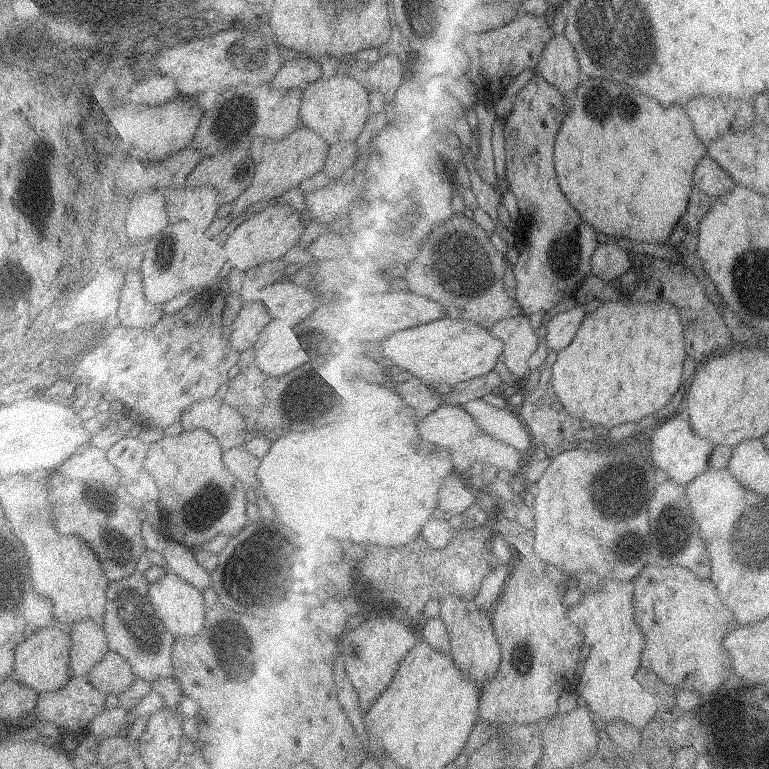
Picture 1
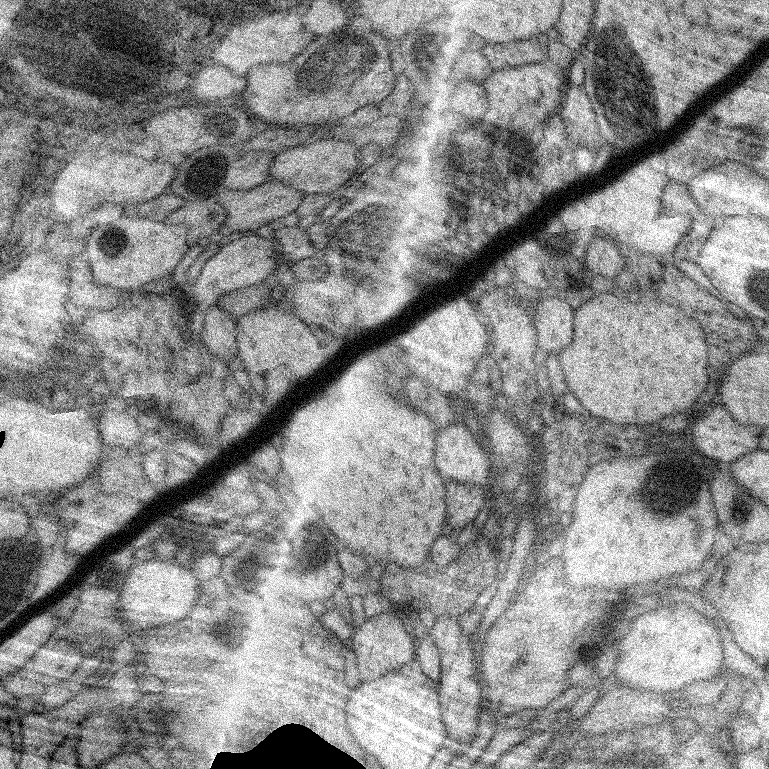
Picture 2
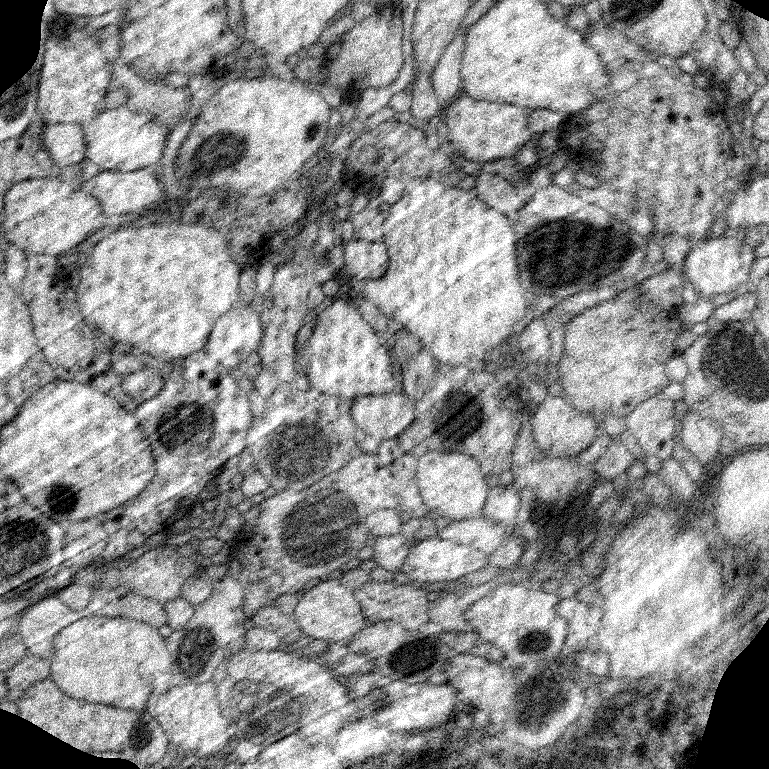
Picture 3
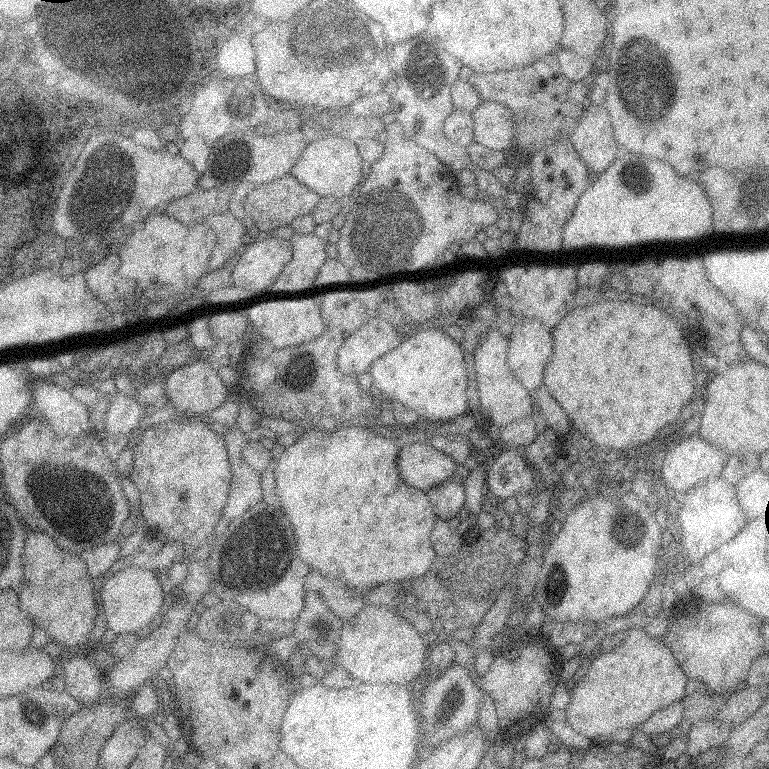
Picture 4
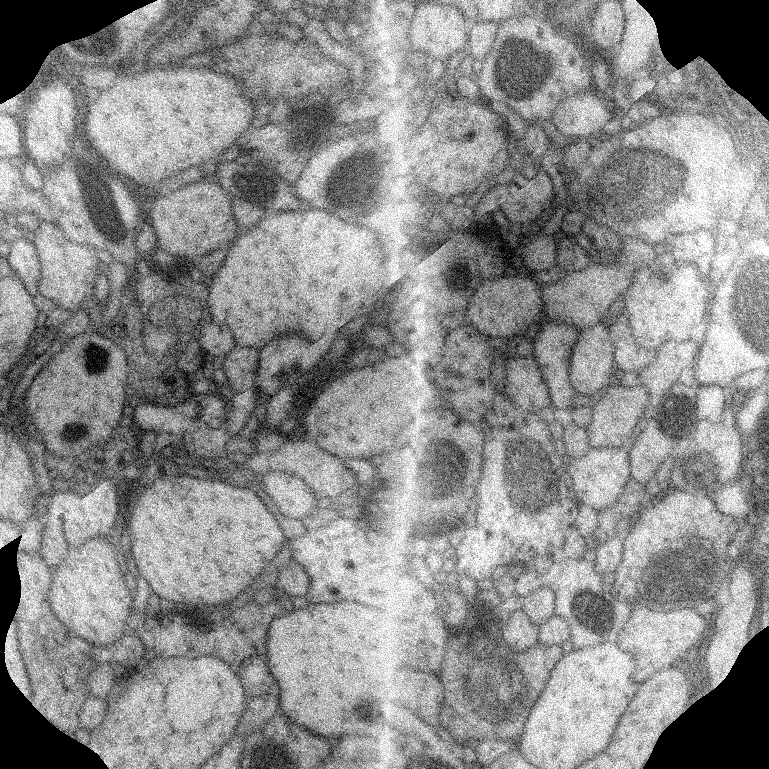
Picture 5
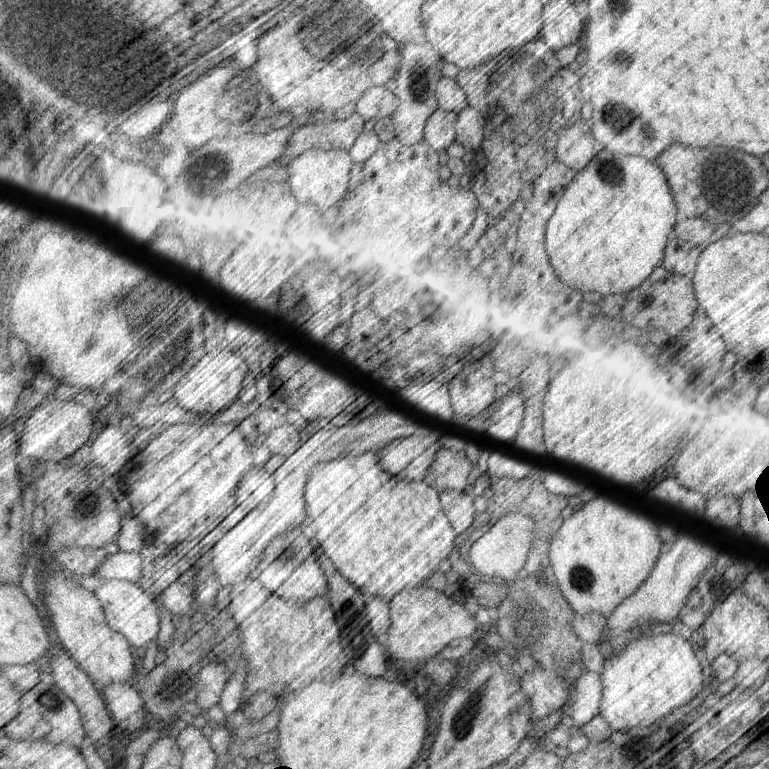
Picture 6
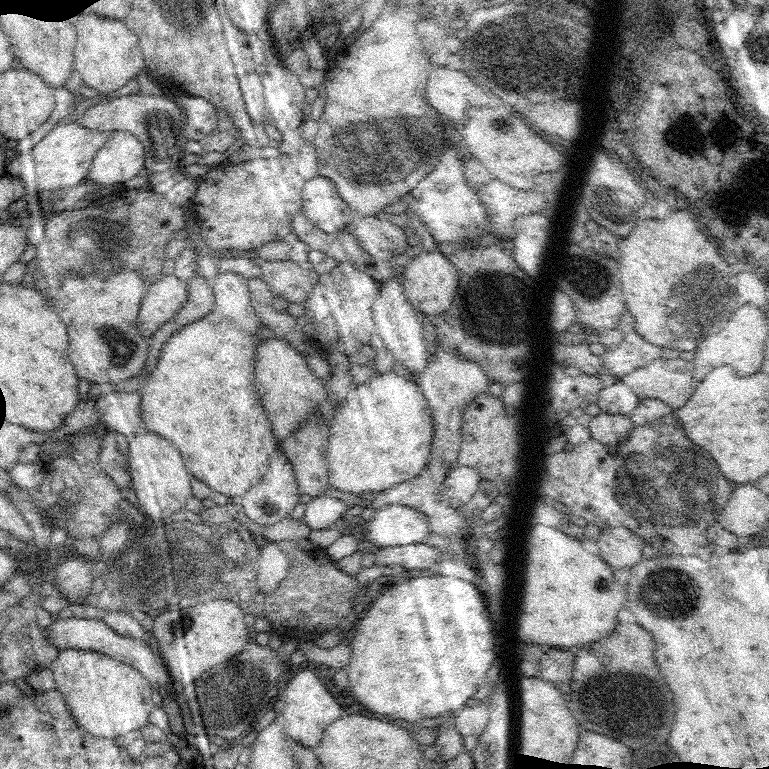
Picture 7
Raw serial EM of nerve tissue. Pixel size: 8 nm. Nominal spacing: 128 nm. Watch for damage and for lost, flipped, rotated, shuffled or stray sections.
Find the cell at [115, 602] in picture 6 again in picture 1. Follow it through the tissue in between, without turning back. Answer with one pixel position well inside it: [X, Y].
[182, 607]

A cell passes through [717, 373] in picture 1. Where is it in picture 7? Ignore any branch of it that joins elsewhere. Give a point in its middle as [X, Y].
[368, 758]

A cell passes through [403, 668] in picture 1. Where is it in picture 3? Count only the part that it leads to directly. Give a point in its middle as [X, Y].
[514, 54]

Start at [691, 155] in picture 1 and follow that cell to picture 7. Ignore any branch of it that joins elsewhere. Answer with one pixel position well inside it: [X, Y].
[538, 588]

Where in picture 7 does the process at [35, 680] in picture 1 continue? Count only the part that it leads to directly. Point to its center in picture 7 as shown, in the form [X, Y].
[108, 57]

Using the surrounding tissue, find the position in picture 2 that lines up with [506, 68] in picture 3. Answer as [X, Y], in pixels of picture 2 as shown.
[393, 710]

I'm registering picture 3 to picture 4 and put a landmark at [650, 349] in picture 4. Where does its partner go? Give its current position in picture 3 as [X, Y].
[118, 290]

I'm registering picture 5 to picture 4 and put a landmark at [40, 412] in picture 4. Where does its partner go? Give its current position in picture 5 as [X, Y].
[590, 106]

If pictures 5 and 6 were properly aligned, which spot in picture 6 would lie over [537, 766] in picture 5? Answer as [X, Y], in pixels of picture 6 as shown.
[540, 5]

